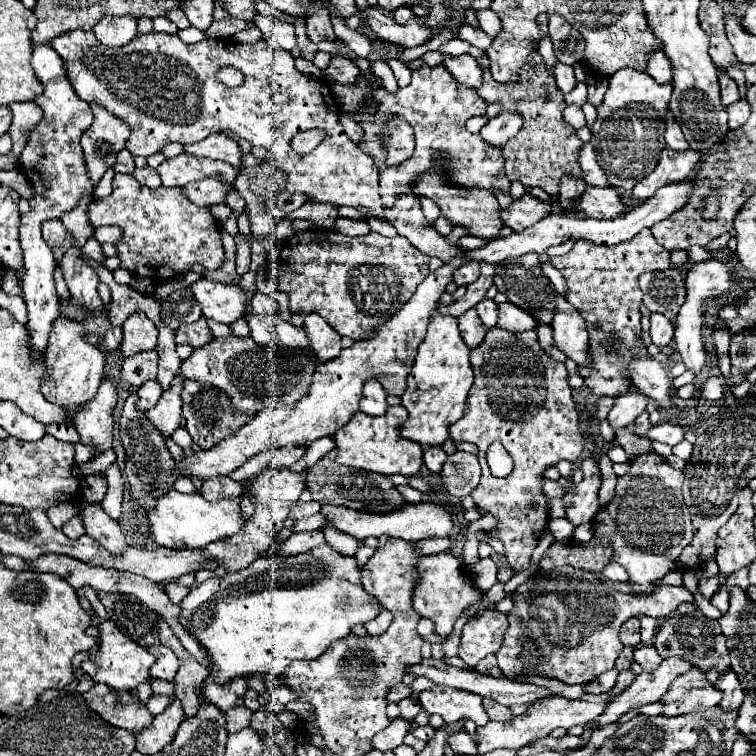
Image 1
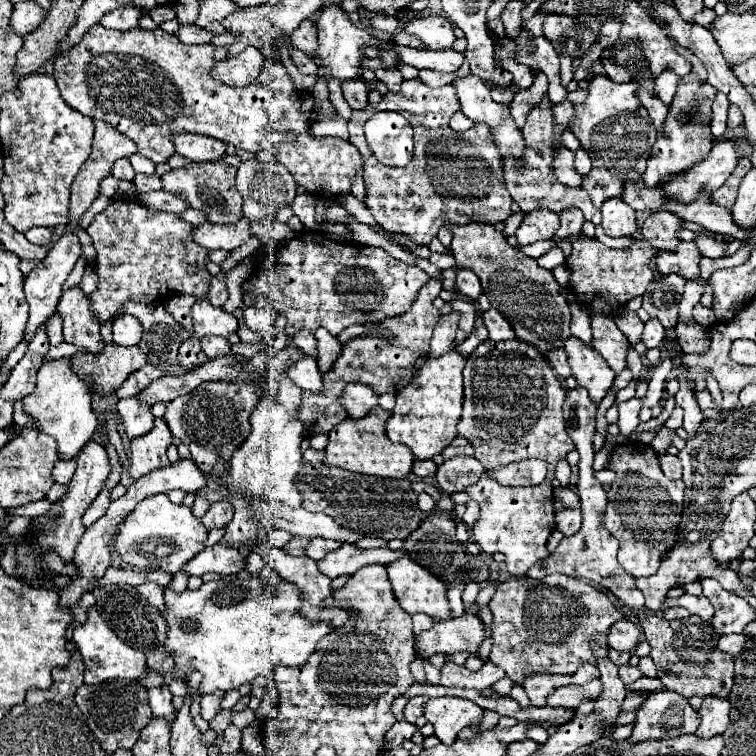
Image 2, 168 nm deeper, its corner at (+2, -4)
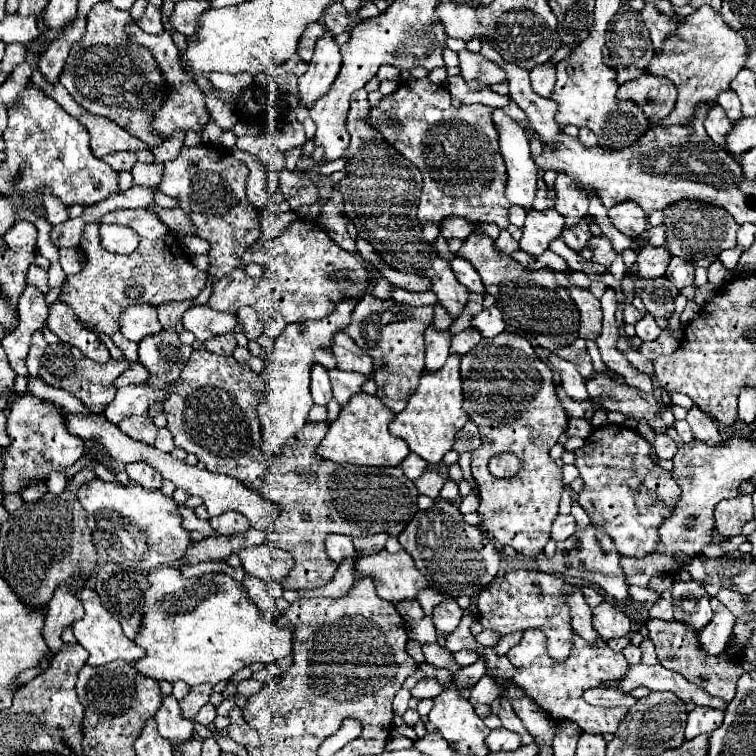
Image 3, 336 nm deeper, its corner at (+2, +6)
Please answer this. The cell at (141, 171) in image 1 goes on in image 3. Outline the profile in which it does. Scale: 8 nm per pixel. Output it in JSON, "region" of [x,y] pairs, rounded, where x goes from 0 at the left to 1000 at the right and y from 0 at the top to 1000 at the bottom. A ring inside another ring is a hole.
{"region":[[[179,216],[179,221],[173,224],[176,237],[181,245],[189,247],[208,247],[213,242],[216,234],[216,218],[210,216]]]}

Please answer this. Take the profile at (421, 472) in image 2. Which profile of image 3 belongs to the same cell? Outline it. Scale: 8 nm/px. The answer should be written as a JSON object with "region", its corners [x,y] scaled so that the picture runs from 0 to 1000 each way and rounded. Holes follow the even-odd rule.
{"region":[[[541,599],[541,602],[533,607],[530,620],[533,620],[533,626],[536,626],[541,634],[552,634],[552,631],[557,631],[557,628],[562,626],[565,610],[557,607],[557,604],[552,604],[549,599]]]}

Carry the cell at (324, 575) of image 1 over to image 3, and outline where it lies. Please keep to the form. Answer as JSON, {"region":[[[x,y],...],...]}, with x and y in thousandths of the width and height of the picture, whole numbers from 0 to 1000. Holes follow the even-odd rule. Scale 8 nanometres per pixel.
{"region":[[[210,750],[197,758],[200,779],[192,784],[189,829],[179,845],[192,858],[192,869],[176,877],[176,882],[205,901],[245,901],[247,906],[303,901],[308,890],[335,877],[364,877],[372,869],[388,864],[388,829],[369,829],[358,816],[343,811],[343,803],[332,795],[321,771],[300,758],[271,758],[266,763],[245,766],[234,750]]]}

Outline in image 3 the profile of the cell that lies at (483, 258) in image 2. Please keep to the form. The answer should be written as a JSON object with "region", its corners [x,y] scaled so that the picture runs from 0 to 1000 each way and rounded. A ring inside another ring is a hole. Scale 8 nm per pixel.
{"region":[[[623,308],[612,319],[607,329],[607,340],[618,343],[636,364],[642,385],[655,393],[655,406],[665,414],[671,438],[694,446],[705,459],[718,459],[726,464],[755,456],[766,446],[763,403],[758,403],[753,385],[737,377],[734,358],[697,356],[676,337],[660,335],[655,319],[642,308]]]}

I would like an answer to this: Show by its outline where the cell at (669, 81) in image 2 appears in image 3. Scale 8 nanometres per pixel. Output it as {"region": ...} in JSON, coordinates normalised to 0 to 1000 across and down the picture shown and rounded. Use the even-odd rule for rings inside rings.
{"region":[[[851,99],[840,107],[821,112],[816,128],[837,131],[840,136],[845,136],[845,142],[861,157],[861,165],[869,165],[877,155],[888,149],[896,131],[896,118],[882,102]]]}

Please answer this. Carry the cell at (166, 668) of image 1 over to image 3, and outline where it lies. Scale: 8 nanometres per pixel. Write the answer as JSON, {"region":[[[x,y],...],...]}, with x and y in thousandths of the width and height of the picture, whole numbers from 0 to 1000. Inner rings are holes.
{"region":[[[229,919],[216,922],[216,933],[213,933],[213,940],[208,940],[205,954],[210,959],[210,970],[224,980],[250,978],[258,972],[255,970],[255,954],[239,948],[237,927]]]}

